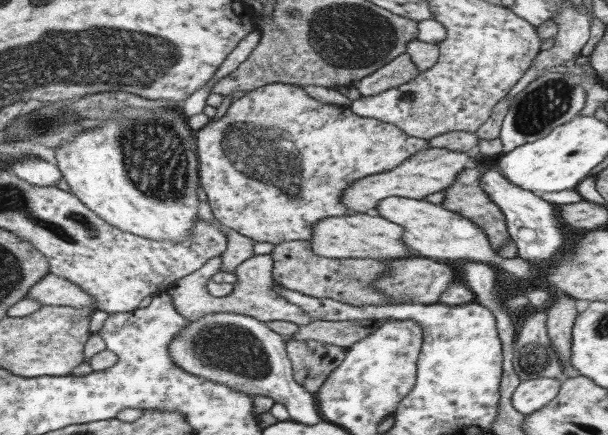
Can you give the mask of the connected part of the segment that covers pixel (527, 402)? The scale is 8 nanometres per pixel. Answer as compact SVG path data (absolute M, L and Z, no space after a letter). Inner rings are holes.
M540 377L519 381L510 398L512 408L526 415L537 411L558 394L561 378Z

